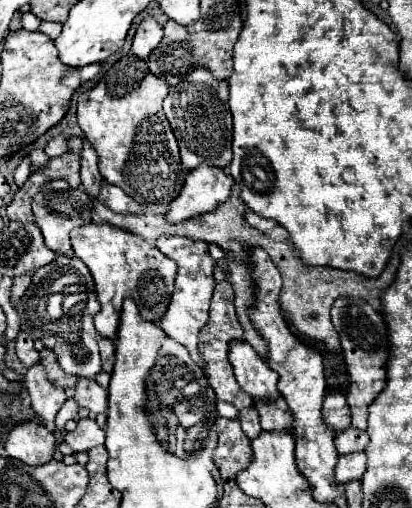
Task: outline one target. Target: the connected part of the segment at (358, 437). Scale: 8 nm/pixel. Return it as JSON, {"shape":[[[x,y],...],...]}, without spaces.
{"shape":[[[348,426],[346,430],[342,430],[334,436],[334,444],[336,444],[338,454],[364,452],[364,448],[368,444],[368,434],[364,430],[356,430],[354,426]]]}

